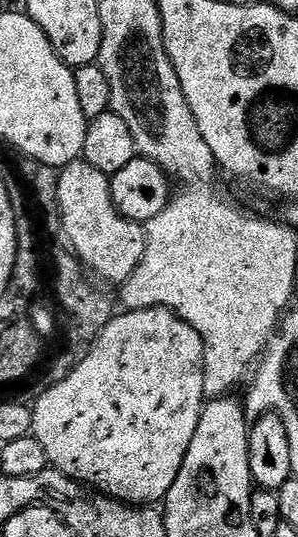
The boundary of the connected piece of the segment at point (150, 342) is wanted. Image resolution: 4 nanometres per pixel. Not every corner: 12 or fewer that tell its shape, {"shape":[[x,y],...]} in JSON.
{"shape":[[121,311],[32,406],[50,466],[138,507],[195,439],[205,344]]}

